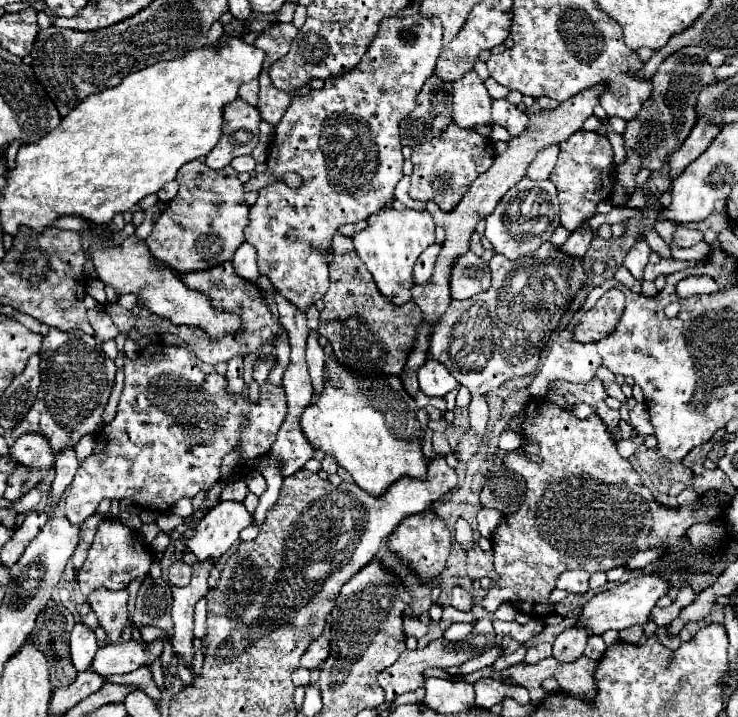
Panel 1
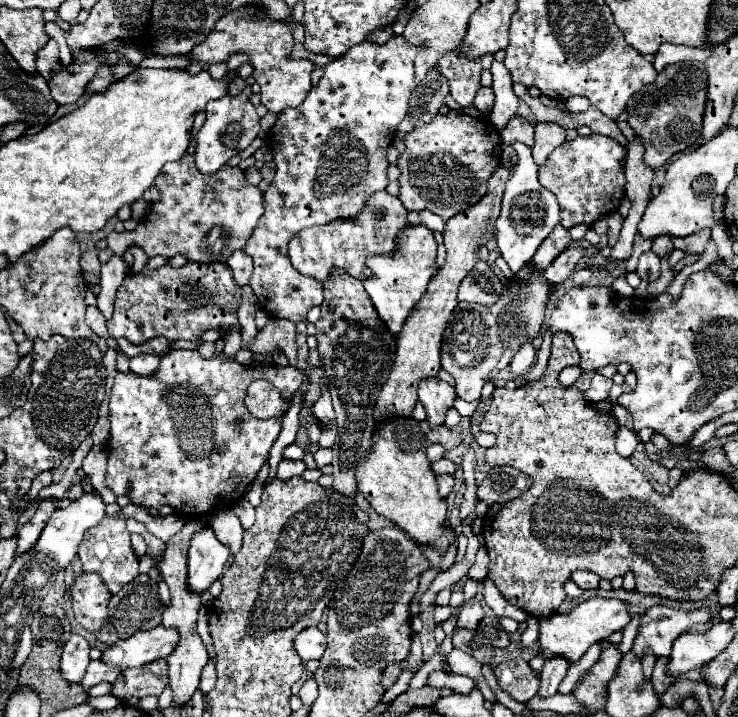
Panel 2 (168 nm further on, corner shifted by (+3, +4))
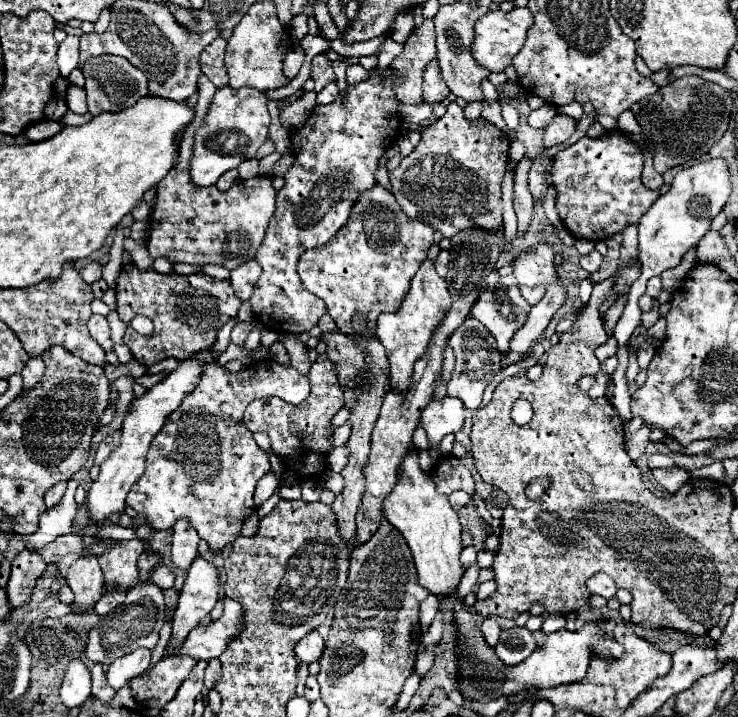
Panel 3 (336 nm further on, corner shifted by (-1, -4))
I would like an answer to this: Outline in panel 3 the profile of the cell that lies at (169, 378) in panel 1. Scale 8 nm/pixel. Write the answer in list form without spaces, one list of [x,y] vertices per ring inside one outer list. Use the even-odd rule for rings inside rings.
[[[273,358],[251,362],[237,374],[215,362],[207,364],[201,384],[153,438],[147,470],[129,492],[127,506],[145,514],[153,528],[167,530],[179,518],[187,518],[213,554],[235,542],[243,522],[257,510],[253,504],[255,484],[271,468],[269,454],[257,448],[253,434],[245,428],[243,412],[249,402],[277,394],[287,403],[301,404],[309,396],[307,376]]]

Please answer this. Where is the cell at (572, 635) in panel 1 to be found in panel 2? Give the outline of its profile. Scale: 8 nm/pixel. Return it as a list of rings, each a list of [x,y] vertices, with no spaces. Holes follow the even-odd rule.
[[[555,654],[549,660],[545,660],[545,666],[541,670],[541,686],[539,686],[539,694],[541,696],[553,696],[561,684],[561,680],[565,678],[569,668],[569,662]]]

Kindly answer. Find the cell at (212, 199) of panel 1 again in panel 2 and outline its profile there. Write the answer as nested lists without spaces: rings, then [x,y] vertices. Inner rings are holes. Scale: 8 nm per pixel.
[[[187,154],[177,162],[165,164],[155,180],[155,186],[161,190],[161,198],[149,208],[147,218],[139,222],[139,226],[133,232],[121,232],[121,234],[117,234],[115,230],[109,232],[107,242],[117,256],[123,256],[123,252],[129,248],[129,242],[133,242],[141,246],[149,258],[153,256],[171,258],[175,254],[181,254],[189,262],[225,262],[235,250],[245,246],[247,238],[251,236],[253,228],[257,226],[263,214],[263,198],[259,188],[245,182],[243,170],[239,166],[225,166],[221,168],[221,172],[215,174],[201,174],[195,166],[193,156]]]

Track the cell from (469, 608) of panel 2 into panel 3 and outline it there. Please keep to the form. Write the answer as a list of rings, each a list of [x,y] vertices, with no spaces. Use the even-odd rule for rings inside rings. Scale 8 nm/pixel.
[[[485,618],[483,624],[481,624],[481,632],[483,632],[483,636],[485,636],[485,640],[487,640],[487,644],[491,648],[495,648],[499,644],[499,640],[501,640],[501,628],[499,628],[497,620]]]

